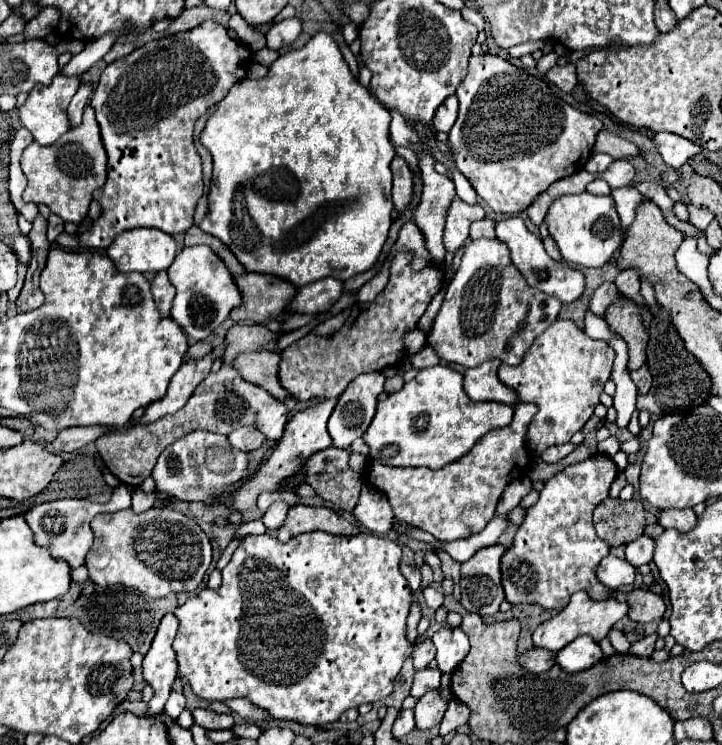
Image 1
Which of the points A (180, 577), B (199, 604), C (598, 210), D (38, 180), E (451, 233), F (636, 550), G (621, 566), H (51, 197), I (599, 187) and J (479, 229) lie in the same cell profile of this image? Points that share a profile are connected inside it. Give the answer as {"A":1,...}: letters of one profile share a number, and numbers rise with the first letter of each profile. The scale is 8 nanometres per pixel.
{"A":1,"B":2,"C":3,"D":4,"E":5,"F":6,"G":7,"H":4,"I":8,"J":9}

